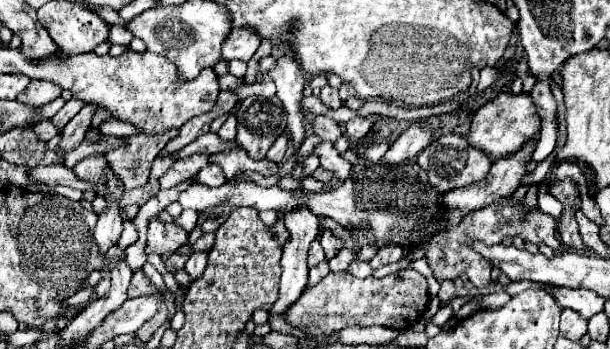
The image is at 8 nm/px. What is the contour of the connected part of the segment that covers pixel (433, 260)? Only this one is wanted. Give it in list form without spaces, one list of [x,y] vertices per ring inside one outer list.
[[[502,198],[494,202],[492,206],[486,206],[478,212],[468,214],[458,226],[444,230],[430,240],[424,242],[426,248],[426,260],[434,272],[434,278],[438,282],[442,280],[456,280],[460,274],[466,274],[468,280],[474,286],[488,286],[490,284],[490,272],[492,266],[470,248],[470,242],[474,240],[484,240],[484,244],[500,244],[504,236],[522,236],[522,240],[530,240],[534,244],[548,244],[554,250],[560,250],[560,240],[556,234],[556,218],[542,214],[538,208],[530,214],[524,214],[522,202],[512,202],[512,198]]]

